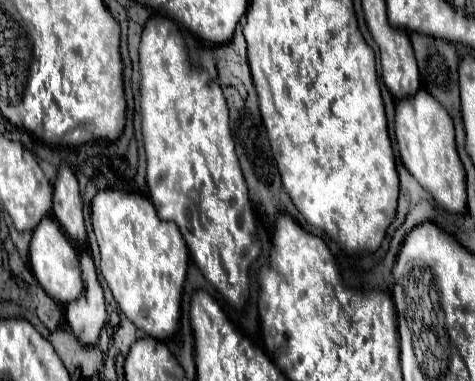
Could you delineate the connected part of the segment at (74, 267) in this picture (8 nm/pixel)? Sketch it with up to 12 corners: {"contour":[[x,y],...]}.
{"contour":[[53,218],[33,230],[29,264],[59,304],[83,292],[79,256]]}

